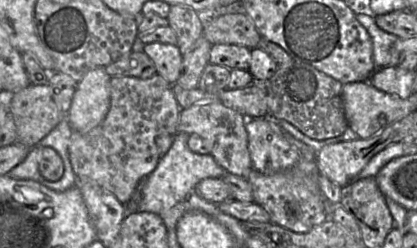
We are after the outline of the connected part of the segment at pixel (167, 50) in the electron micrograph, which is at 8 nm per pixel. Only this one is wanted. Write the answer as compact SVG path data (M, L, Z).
M154 42L144 45L144 52L154 62L157 73L175 84L181 73L182 54L177 45Z

